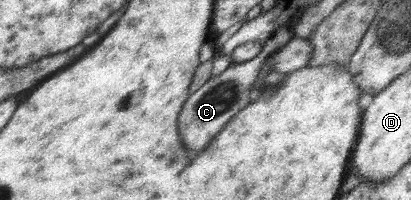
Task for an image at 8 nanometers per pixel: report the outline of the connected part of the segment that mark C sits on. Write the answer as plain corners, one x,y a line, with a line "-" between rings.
283,26
277,30
262,47
261,52
254,59
245,62
232,62
230,66
215,79
205,83
201,88
196,89
186,100
179,116
179,131
183,142
186,142
187,149
195,152
195,156
214,141
215,136
226,127
226,124
245,108
251,100
258,99
262,89
253,88
253,83
259,79
261,70
265,68
268,56
281,48
293,38
294,27

